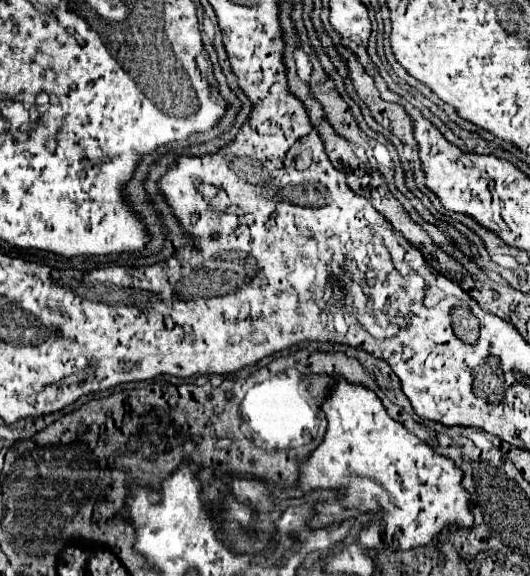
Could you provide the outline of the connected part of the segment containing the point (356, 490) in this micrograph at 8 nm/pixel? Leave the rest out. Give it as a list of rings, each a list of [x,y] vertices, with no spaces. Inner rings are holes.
[[[337,379],[335,389],[331,391],[329,399],[321,407],[327,415],[327,435],[323,443],[309,455],[309,459],[303,463],[301,471],[301,487],[273,493],[274,503],[276,499],[300,498],[309,489],[345,489],[347,491],[347,505],[359,507],[361,511],[377,511],[381,509],[385,513],[385,529],[381,533],[379,543],[375,547],[389,547],[389,549],[413,549],[419,545],[429,545],[437,533],[447,525],[461,525],[471,527],[473,515],[467,507],[469,497],[467,491],[459,485],[463,473],[455,467],[455,463],[443,455],[437,455],[431,447],[427,447],[421,439],[417,439],[413,433],[409,433],[401,423],[393,421],[381,403],[381,399],[361,387],[351,385],[345,379]]]

